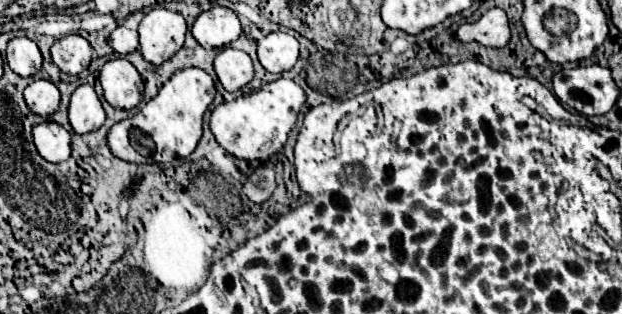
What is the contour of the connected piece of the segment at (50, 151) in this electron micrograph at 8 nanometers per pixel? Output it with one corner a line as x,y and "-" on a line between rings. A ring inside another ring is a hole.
43,121
31,131
37,153
49,163
67,161
71,155
69,133
55,121

